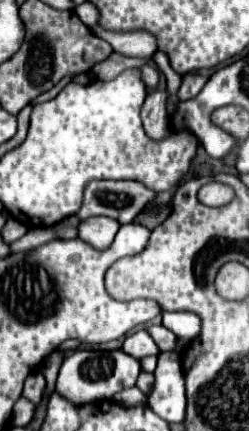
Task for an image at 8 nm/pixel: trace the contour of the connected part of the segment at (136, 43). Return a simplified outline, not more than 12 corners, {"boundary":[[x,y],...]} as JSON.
{"boundary":[[92,29],[114,51],[128,57],[152,57],[156,39],[144,31],[114,33]]}

